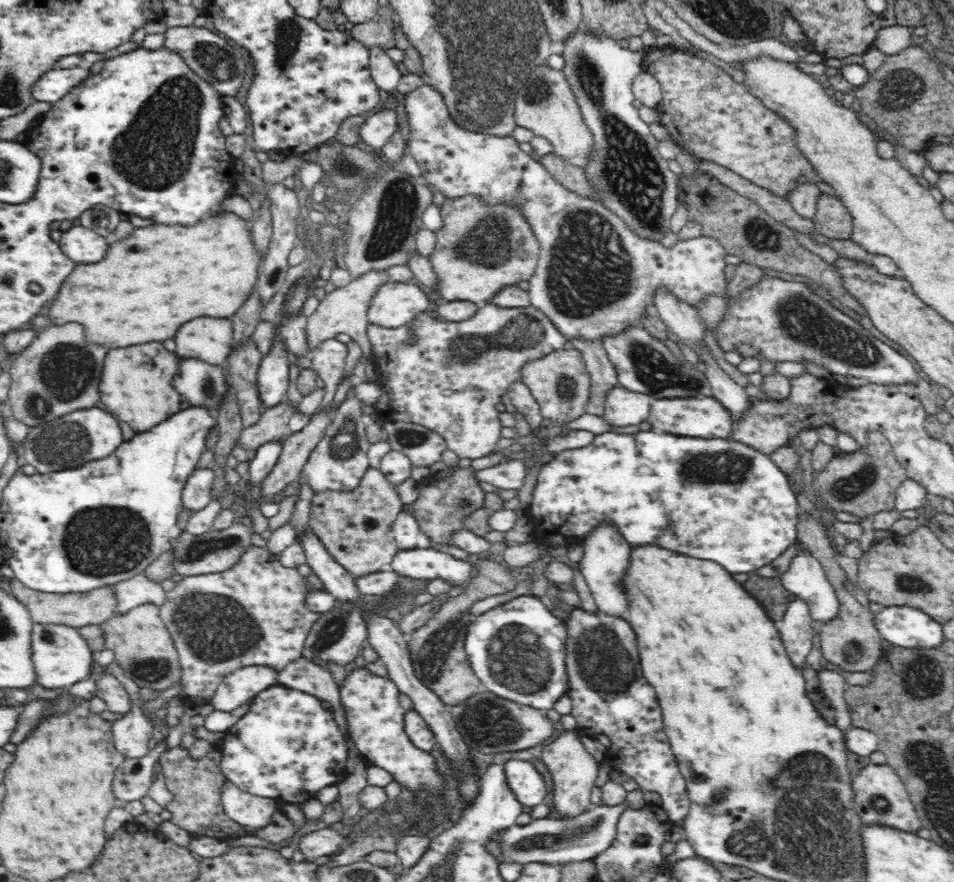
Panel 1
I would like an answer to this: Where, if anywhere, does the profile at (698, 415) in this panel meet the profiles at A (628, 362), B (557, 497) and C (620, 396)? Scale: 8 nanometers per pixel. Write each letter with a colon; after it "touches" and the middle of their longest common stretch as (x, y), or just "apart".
A: touches (682, 396)
B: touches (689, 436)
C: touches (649, 409)

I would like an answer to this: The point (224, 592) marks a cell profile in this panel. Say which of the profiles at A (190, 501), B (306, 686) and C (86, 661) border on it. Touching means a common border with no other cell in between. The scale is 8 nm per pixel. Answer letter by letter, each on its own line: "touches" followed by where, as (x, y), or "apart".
A: apart
B: touches (289, 663)
C: apart

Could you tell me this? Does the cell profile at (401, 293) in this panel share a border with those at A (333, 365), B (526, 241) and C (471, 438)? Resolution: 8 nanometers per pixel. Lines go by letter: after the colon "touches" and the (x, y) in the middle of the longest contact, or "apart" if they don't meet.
A: apart
B: touches (430, 298)
C: touches (394, 327)

